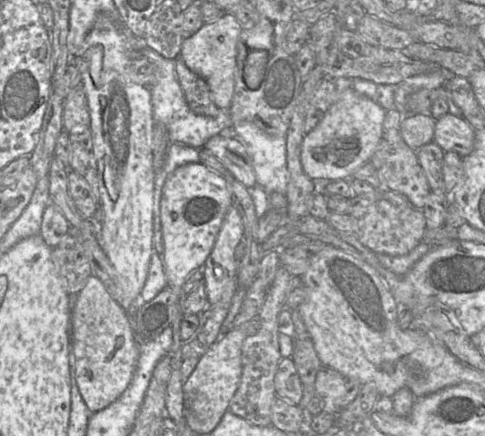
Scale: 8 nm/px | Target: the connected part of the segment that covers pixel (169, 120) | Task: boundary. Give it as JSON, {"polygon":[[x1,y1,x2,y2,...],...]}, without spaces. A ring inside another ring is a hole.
{"polygon":[[145,47,140,50,143,56,156,67,155,82,148,87,151,92,153,117,163,123,168,130,171,143,184,143,196,149,204,147,205,143,226,127,233,126,229,109,223,110,216,117,202,116,194,113,188,106,175,71,175,61,167,59,156,51]]}

